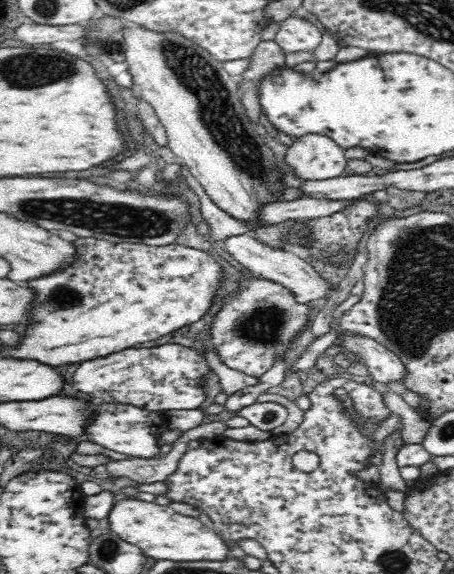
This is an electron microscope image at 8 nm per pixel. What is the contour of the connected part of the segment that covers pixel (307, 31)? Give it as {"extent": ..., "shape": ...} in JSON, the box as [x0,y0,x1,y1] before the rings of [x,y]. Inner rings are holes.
{"extent":[274,18,321,55],"shape":[[[287,18],[274,37],[284,55],[294,52],[314,52],[321,43],[321,31],[302,18]]]}

